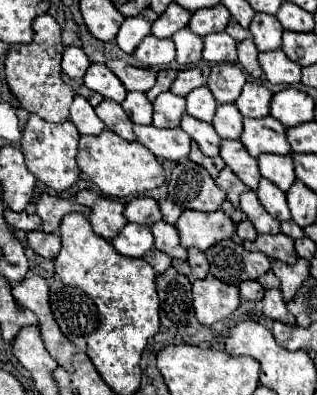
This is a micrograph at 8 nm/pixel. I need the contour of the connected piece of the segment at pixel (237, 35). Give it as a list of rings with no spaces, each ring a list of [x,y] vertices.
[[[233,17],[229,19],[229,23],[227,23],[227,29],[225,29],[235,41],[243,41],[243,39],[253,39],[251,37],[251,31],[249,29],[243,29]]]

